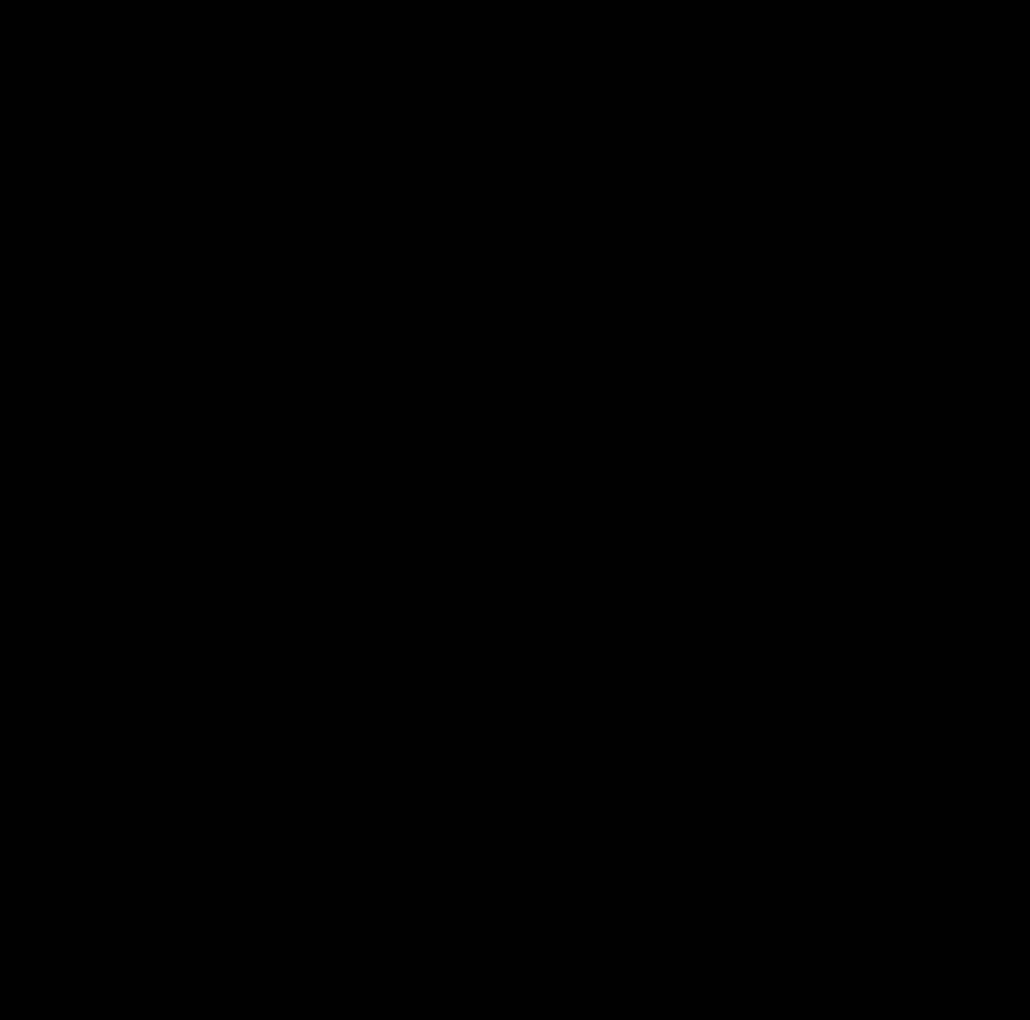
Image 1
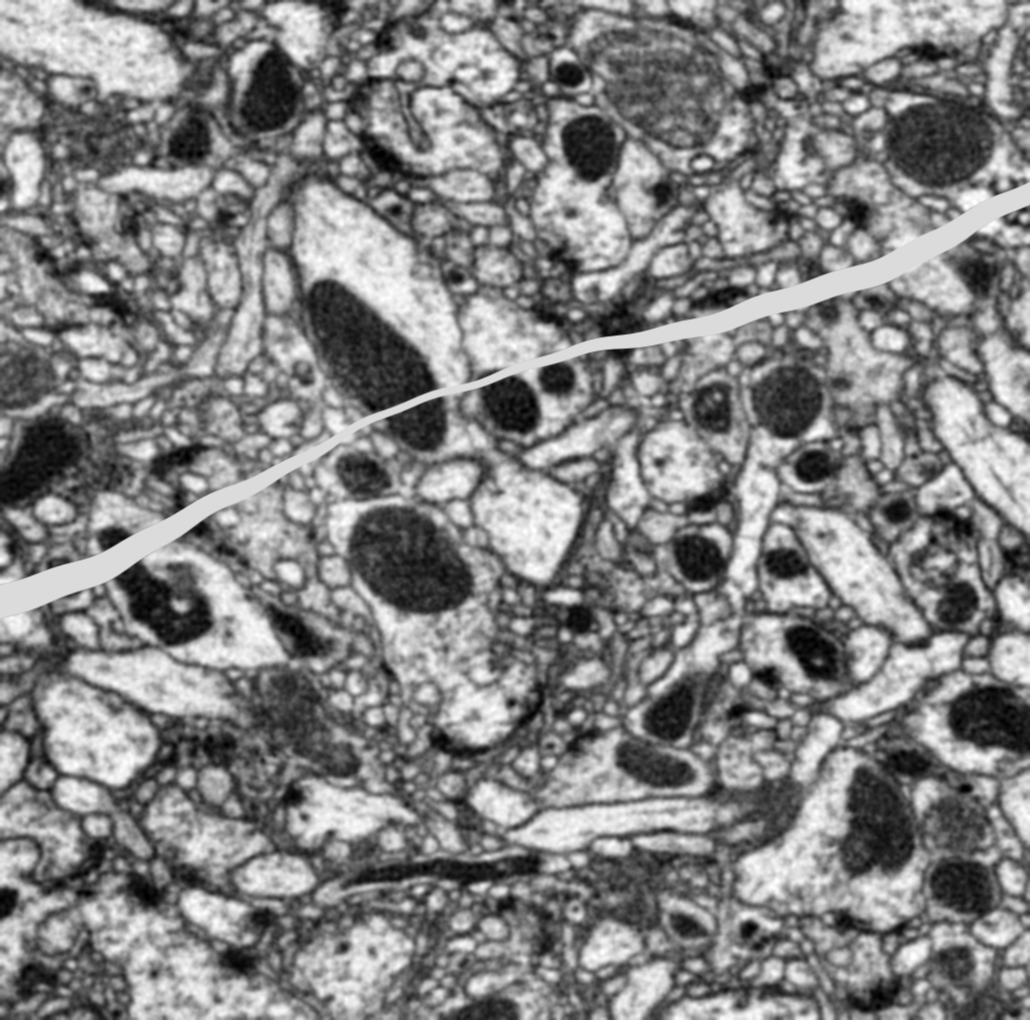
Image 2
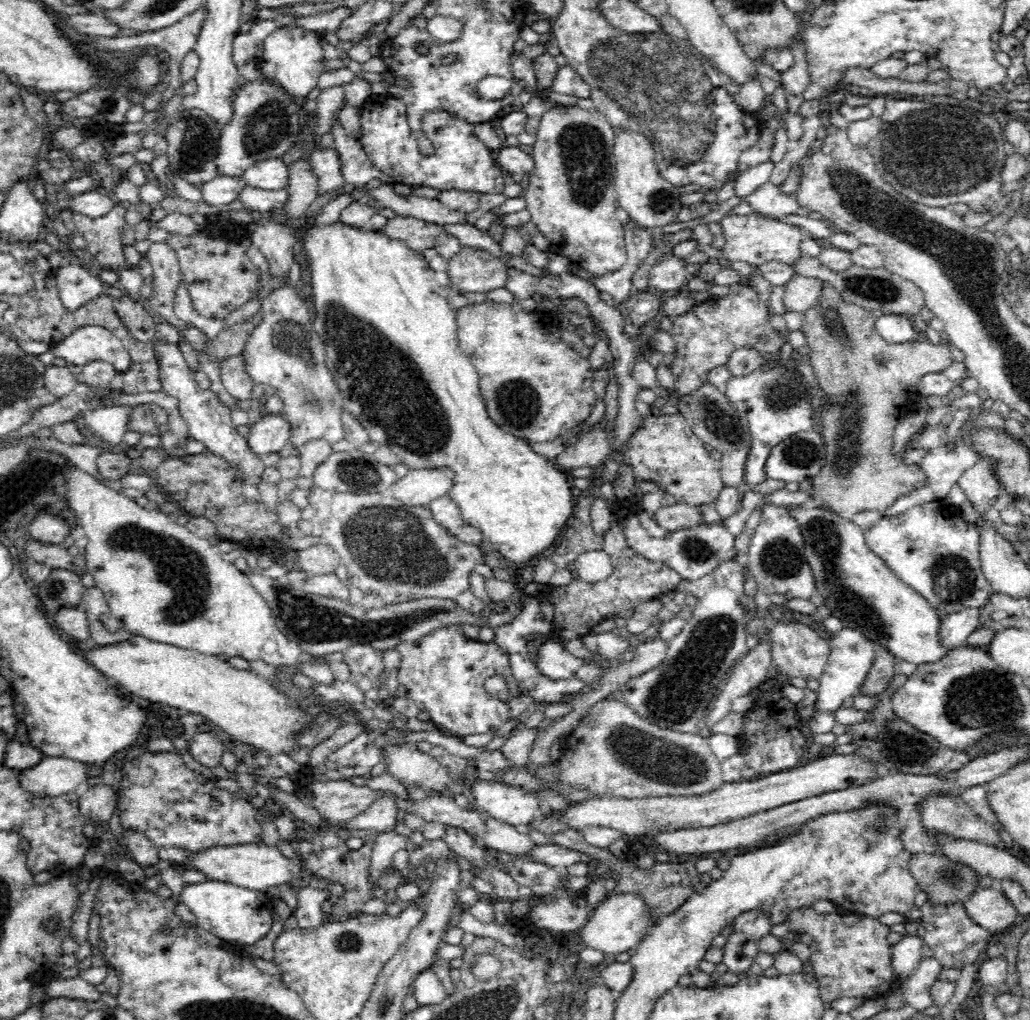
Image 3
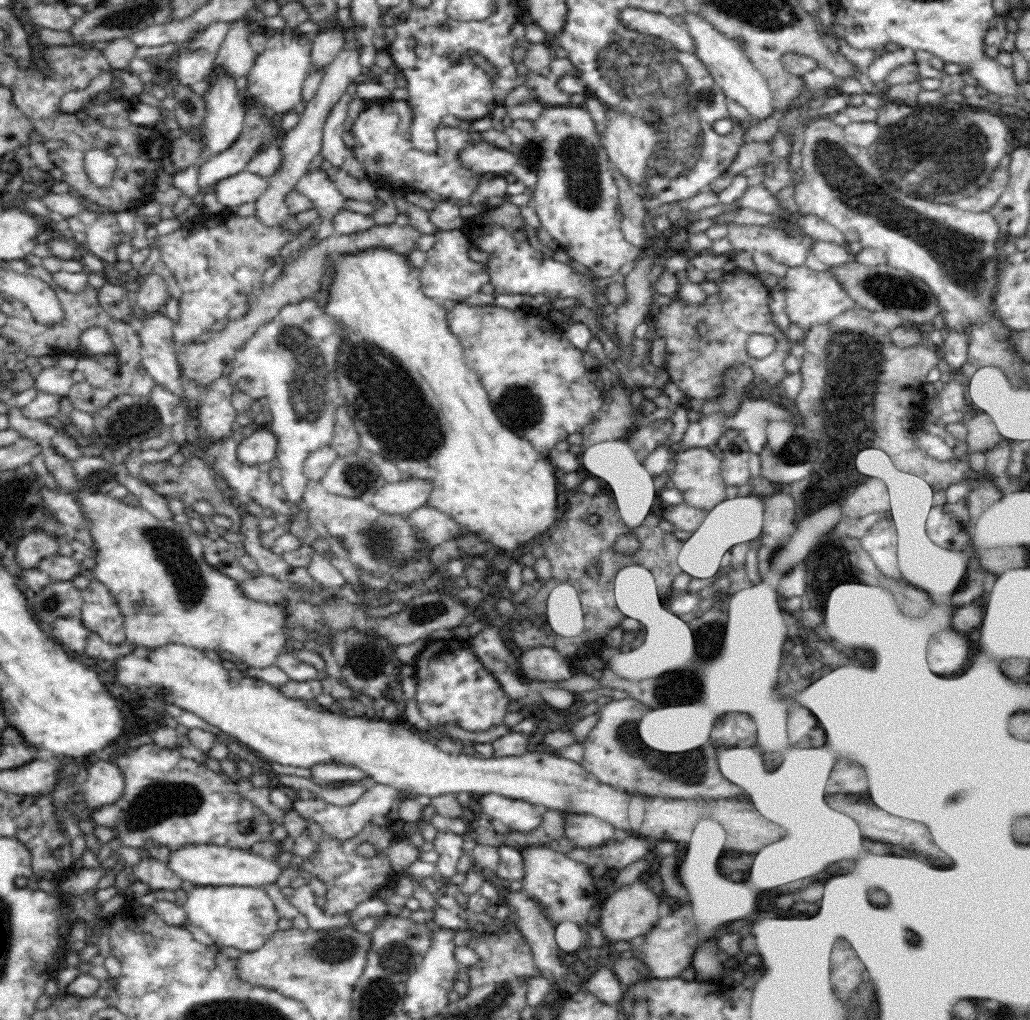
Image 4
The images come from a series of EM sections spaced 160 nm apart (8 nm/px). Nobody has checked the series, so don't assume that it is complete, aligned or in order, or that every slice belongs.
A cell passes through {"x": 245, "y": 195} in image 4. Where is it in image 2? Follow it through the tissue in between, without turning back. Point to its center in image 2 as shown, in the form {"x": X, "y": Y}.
{"x": 184, "y": 186}

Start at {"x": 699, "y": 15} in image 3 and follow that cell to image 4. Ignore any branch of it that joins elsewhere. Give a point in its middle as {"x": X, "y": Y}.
{"x": 744, "y": 84}

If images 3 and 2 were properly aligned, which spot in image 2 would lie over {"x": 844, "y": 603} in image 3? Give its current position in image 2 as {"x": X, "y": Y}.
{"x": 848, "y": 614}

